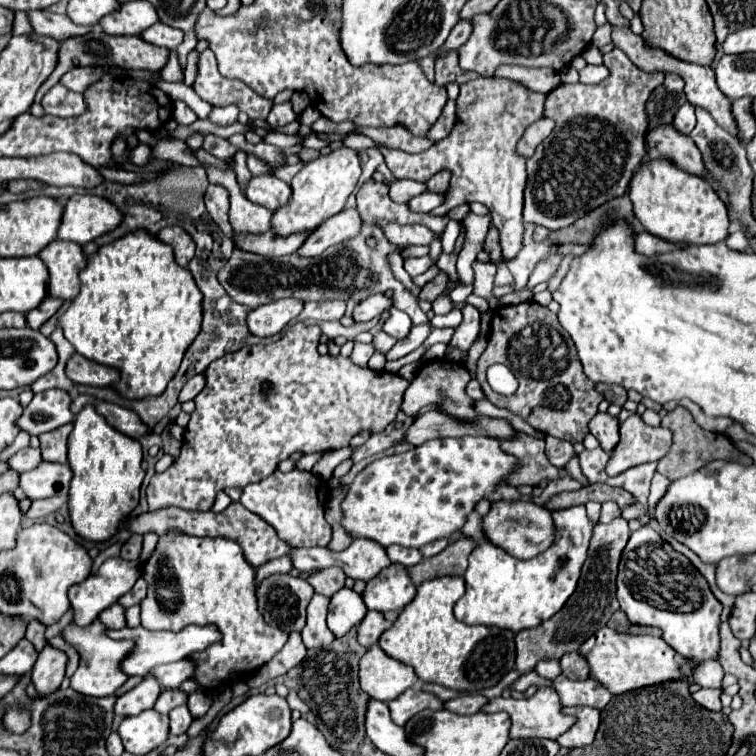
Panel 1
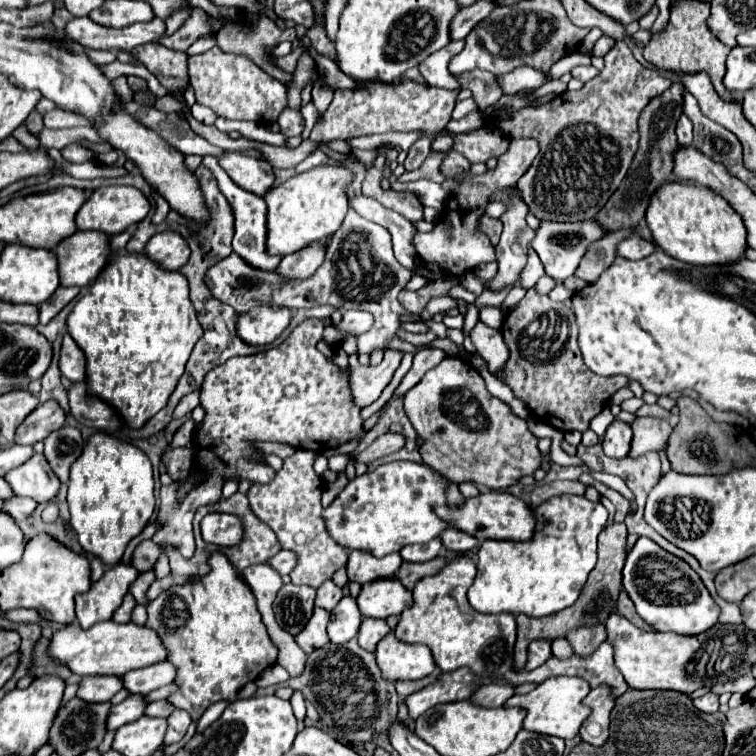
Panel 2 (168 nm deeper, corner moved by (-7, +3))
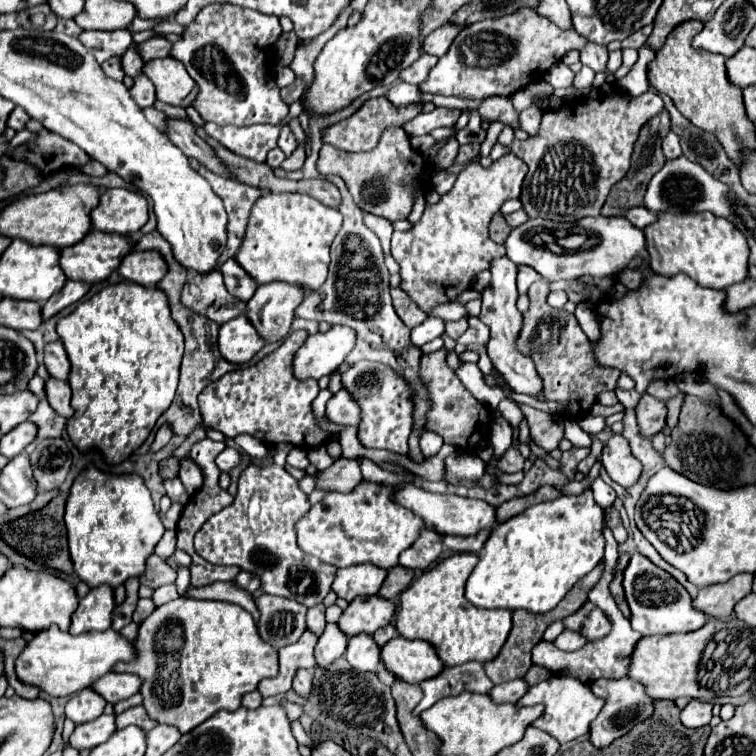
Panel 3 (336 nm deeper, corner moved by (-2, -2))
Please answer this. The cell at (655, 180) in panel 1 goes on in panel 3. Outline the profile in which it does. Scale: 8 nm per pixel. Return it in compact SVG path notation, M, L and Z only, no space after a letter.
M659 212L657 220L645 230L649 264L653 272L675 276L679 272L691 276L697 284L707 288L727 288L747 276L749 244L743 232L727 218L711 212Z

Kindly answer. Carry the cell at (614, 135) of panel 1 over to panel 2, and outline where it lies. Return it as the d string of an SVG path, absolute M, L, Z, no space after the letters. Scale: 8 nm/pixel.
M618 41L614 49L604 55L604 69L588 81L580 91L564 91L556 95L550 103L538 107L526 107L520 111L504 113L494 117L496 127L500 127L512 139L536 139L540 153L532 167L518 181L518 191L522 201L528 205L530 213L538 219L548 221L586 221L592 219L610 195L616 191L624 179L632 157L638 149L638 115L654 99L670 87L670 81L660 77L656 69L642 67L624 41Z

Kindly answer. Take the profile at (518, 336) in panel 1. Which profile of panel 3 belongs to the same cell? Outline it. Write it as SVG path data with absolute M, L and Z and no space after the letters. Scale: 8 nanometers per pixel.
M539 280L529 288L529 310L523 314L523 328L519 332L517 338L517 348L521 350L521 354L529 354L531 360L535 362L535 368L543 380L543 390L539 394L541 402L557 402L559 404L559 412L569 418L569 420L581 420L585 418L593 404L597 402L597 396L605 390L615 390L617 388L617 380L619 380L619 372L611 372L611 368L595 368L595 364L591 364L591 342L585 336L585 332L581 330L581 326L577 324L575 316L569 314L567 310L557 310L551 308L547 304L547 294L549 294L549 282L547 280Z

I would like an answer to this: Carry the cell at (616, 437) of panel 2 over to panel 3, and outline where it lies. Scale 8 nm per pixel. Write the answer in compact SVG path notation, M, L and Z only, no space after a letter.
M613 434L609 442L603 446L601 462L611 480L621 484L623 488L633 486L641 476L641 462L633 458L629 442L621 434Z

